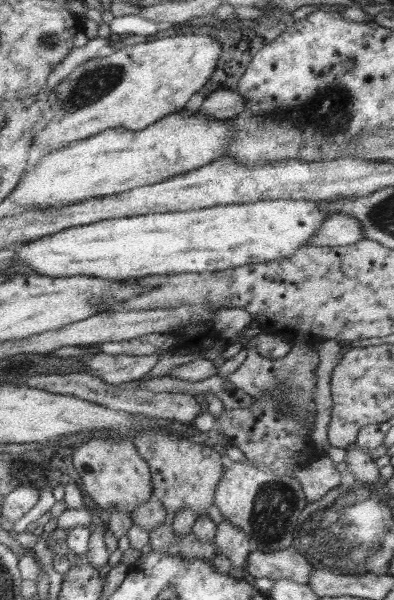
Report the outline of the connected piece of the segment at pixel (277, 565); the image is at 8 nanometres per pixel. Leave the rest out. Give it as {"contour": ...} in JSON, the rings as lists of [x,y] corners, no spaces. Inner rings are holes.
{"contour":[[[292,545],[283,551],[261,553],[259,549],[252,551],[247,557],[245,573],[254,578],[290,579],[295,583],[307,584],[313,566]]]}

